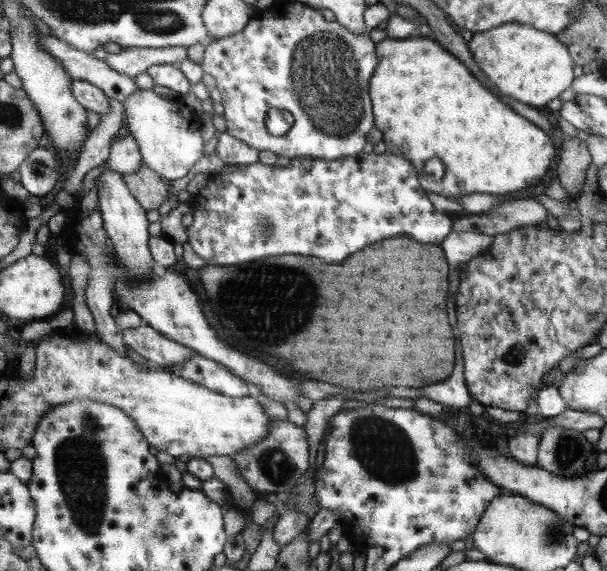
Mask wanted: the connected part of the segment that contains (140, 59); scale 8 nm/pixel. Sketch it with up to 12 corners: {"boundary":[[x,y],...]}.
{"boundary":[[183,47],[122,48],[105,63],[136,78],[154,65],[187,59]]}

